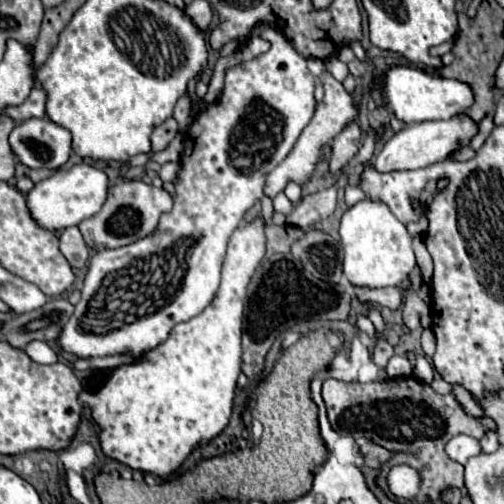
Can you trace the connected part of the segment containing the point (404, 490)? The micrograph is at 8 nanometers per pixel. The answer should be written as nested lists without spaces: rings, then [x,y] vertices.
[[[394,466],[388,474],[388,484],[392,494],[402,500],[412,500],[420,488],[420,476],[410,466]]]

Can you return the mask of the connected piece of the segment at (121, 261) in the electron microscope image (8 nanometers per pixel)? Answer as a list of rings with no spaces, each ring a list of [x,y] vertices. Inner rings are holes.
[[[270,48],[266,54],[250,60],[250,62],[244,62],[242,66],[232,66],[228,68],[226,72],[226,84],[224,84],[224,90],[220,94],[220,98],[210,104],[206,110],[202,110],[194,124],[190,128],[202,128],[202,130],[188,130],[186,136],[184,136],[184,144],[188,144],[184,148],[184,154],[182,154],[182,170],[180,170],[180,182],[176,184],[176,196],[174,196],[174,208],[172,212],[168,214],[162,214],[160,218],[160,224],[158,224],[158,230],[152,234],[152,236],[146,236],[142,240],[138,240],[136,244],[130,244],[130,246],[122,246],[122,248],[116,248],[116,250],[100,250],[96,252],[90,262],[88,262],[88,272],[86,272],[86,278],[84,278],[84,286],[82,286],[82,298],[80,302],[76,304],[76,310],[72,314],[72,318],[66,322],[66,326],[62,328],[62,334],[58,336],[56,344],[58,348],[62,348],[64,352],[70,352],[76,356],[76,346],[82,346],[82,358],[96,358],[96,356],[110,356],[110,354],[122,354],[124,350],[132,350],[132,354],[138,358],[140,354],[144,354],[146,350],[152,350],[156,348],[160,342],[164,342],[170,334],[170,330],[178,324],[178,322],[184,322],[184,320],[190,320],[194,316],[198,316],[214,298],[216,290],[218,290],[218,284],[220,284],[220,266],[222,266],[222,258],[226,254],[226,242],[230,238],[230,234],[238,228],[238,224],[242,222],[244,214],[248,212],[248,208],[252,208],[264,194],[262,194],[262,188],[264,188],[264,180],[266,180],[266,174],[278,166],[286,154],[292,150],[292,146],[296,144],[300,132],[306,128],[306,124],[310,122],[312,114],[314,114],[314,108],[316,108],[316,100],[314,100],[314,84],[312,84],[312,74],[310,70],[306,68],[306,62],[304,58],[294,50],[294,48]]]

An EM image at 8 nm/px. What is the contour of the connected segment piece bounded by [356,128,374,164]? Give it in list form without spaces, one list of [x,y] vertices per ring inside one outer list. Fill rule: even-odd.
[[[370,128],[366,132],[366,142],[362,144],[362,148],[360,148],[358,156],[356,156],[356,162],[358,164],[364,164],[364,162],[368,162],[372,158],[372,154],[374,154],[374,130]]]

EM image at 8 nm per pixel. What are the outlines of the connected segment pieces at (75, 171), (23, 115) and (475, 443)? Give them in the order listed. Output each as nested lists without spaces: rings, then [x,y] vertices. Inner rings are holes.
[[[76,164],[70,170],[56,170],[46,180],[34,184],[34,188],[26,194],[26,206],[38,226],[54,232],[76,226],[84,218],[94,216],[102,208],[106,192],[108,192],[108,178],[100,168],[88,164]]]
[[[36,84],[34,90],[30,92],[30,96],[20,106],[6,108],[4,114],[14,118],[16,122],[24,122],[30,118],[44,118],[44,114],[46,114],[46,90],[42,90],[42,86]]]
[[[454,436],[448,444],[446,444],[446,452],[452,460],[458,460],[460,464],[464,464],[470,456],[476,456],[482,452],[480,440],[470,438],[470,436]]]

